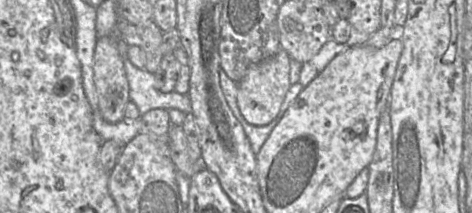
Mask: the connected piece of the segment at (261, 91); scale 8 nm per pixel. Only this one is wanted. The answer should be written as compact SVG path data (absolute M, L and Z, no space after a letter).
M280 47L272 57L250 65L245 76L238 83L238 108L249 124L265 126L271 123L278 115L291 86L290 60L288 53Z

